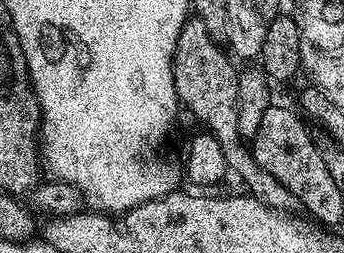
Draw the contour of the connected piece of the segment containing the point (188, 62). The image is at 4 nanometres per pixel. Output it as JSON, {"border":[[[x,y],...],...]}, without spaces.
{"border":[[[200,19],[186,20],[185,26],[179,31],[179,39],[175,43],[173,56],[173,78],[178,102],[189,109],[202,121],[204,128],[213,133],[215,139],[222,145],[223,155],[226,156],[228,172],[238,173],[248,192],[272,209],[293,211],[299,202],[275,175],[263,171],[253,158],[250,146],[242,140],[239,133],[239,111],[237,96],[239,95],[239,69],[236,69],[234,58],[212,37]]]}

